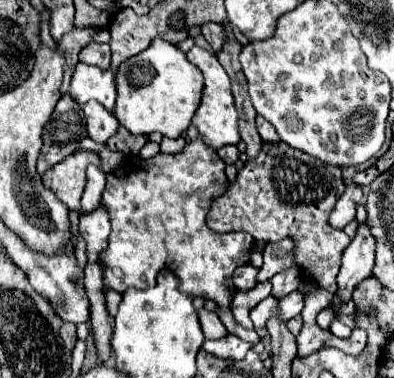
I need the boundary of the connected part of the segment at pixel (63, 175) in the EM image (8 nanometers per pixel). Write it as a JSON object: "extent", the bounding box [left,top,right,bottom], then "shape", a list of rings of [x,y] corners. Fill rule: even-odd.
{"extent":[42,149,100,209],"shape":[[[78,149],[72,155],[68,155],[64,161],[56,163],[54,167],[50,167],[42,181],[46,187],[50,187],[56,197],[66,203],[70,209],[80,209],[80,197],[84,191],[84,183],[86,183],[86,167],[94,163],[100,163],[100,157],[92,151],[84,151]]]}

